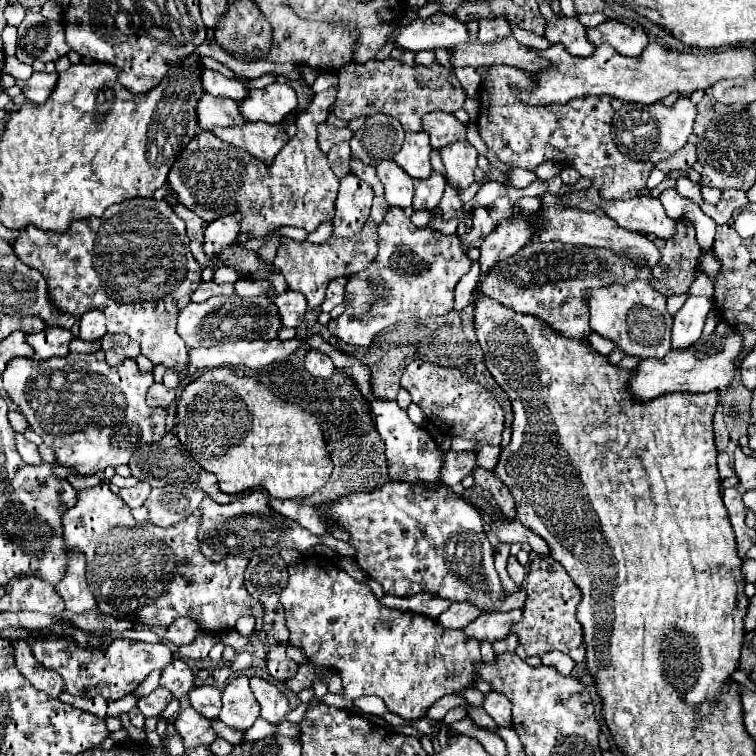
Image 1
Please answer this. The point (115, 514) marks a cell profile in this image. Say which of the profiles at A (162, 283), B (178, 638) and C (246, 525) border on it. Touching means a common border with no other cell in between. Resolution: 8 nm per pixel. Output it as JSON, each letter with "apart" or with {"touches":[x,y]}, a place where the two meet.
{"A":"apart","B":{"touches":[185,617]},"C":{"touches":[201,550]}}

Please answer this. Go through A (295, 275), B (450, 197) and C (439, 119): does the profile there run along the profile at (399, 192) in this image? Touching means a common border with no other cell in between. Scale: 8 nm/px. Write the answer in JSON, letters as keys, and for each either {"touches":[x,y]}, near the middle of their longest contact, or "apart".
{"A":{"touches":[382,184]},"B":"apart","C":"apart"}

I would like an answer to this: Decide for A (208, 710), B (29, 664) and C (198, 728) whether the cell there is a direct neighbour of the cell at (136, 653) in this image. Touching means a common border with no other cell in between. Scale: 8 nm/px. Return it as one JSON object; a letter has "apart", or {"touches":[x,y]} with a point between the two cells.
{"A":"apart","B":{"touches":[48,668]},"C":"apart"}

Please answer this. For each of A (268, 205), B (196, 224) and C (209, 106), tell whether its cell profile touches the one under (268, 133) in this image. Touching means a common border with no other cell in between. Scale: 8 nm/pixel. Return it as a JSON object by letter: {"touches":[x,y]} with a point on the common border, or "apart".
{"A":{"touches":[248,151]},"B":"apart","C":{"touches":[225,126]}}

